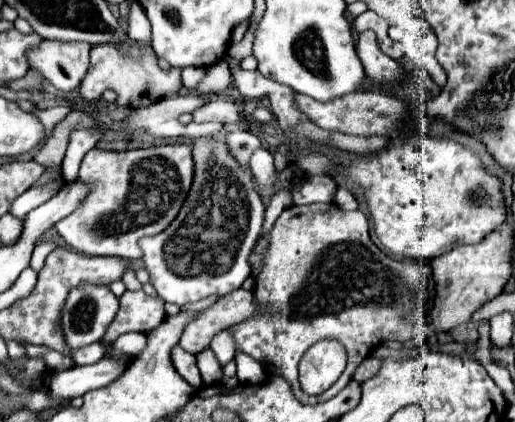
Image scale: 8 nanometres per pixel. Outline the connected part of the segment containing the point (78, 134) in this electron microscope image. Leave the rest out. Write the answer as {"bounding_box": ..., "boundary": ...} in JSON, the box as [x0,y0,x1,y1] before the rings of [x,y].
{"bounding_box":[62,130,100,182],"boundary":[[[74,130],[72,132],[70,146],[68,146],[68,152],[66,152],[64,162],[62,162],[62,174],[64,174],[66,182],[76,182],[78,168],[80,168],[84,154],[88,150],[92,150],[98,140],[100,140],[98,130]]]}

